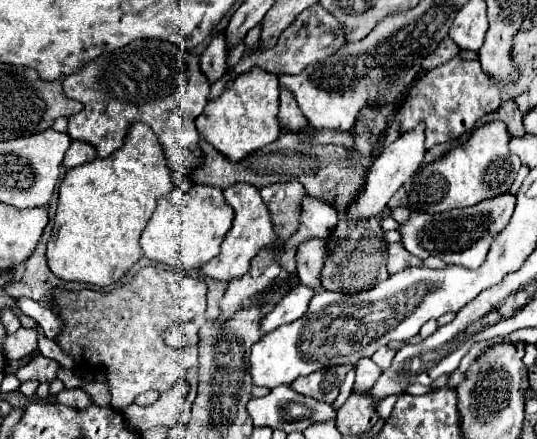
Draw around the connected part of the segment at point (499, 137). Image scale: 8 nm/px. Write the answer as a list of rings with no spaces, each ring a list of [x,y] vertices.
[[[486,122],[472,132],[470,140],[450,150],[444,158],[424,166],[410,180],[410,208],[420,212],[444,212],[450,208],[474,206],[486,198],[506,194],[512,186],[518,170],[520,158],[508,150],[510,134],[504,122]]]

